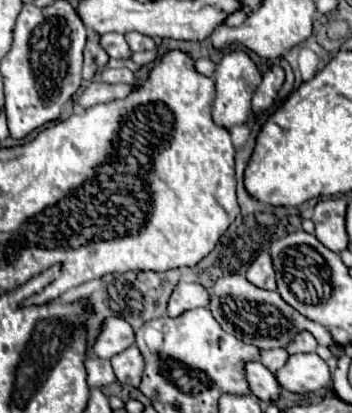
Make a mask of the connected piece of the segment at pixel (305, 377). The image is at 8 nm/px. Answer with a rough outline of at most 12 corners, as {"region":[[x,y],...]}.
{"region":[[315,352],[291,356],[275,376],[297,394],[329,386],[327,362]]}

